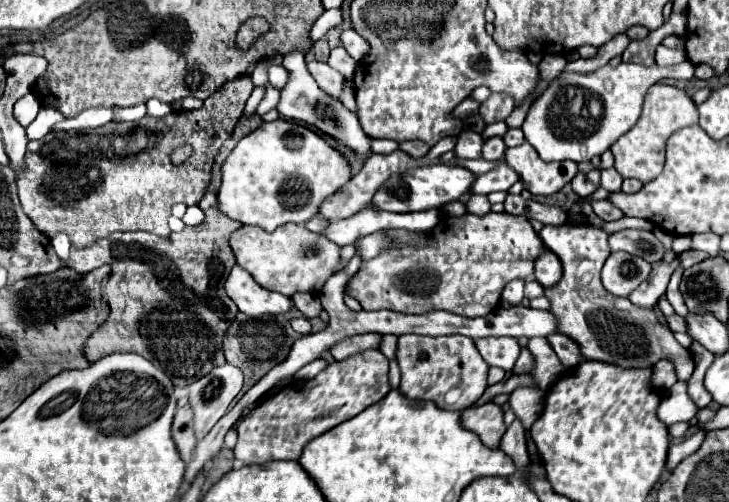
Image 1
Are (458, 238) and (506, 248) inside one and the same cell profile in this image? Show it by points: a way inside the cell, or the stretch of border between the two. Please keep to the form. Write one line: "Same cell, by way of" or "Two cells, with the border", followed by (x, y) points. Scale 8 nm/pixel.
Same cell, by way of (470, 242), (500, 242)

